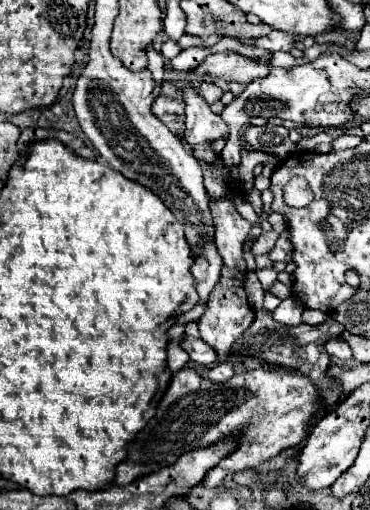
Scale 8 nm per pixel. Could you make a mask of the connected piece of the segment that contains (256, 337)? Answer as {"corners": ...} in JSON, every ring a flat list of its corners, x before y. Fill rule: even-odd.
{"corners":[[247,272,247,276,245,276,245,292,247,292,247,298,249,298,249,304,255,310,255,322,243,334,243,348,247,348,247,354,249,356,259,356,259,358,263,358,269,364,291,366,291,368,301,370,321,390,321,398,325,400,325,404,335,406,339,402,341,388,339,388,339,384,333,378,327,378,327,368,317,368,317,358,323,358,323,352,321,352,323,342,329,336,339,336,343,332,341,324,335,324,333,316,329,316,329,320,325,320,325,324,319,324,319,326,307,326,307,324,285,326,285,324,275,322,271,318,271,314,265,312,265,308,263,308,265,290,261,288,261,282,259,282,255,272]]}

